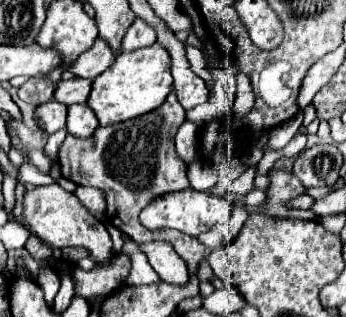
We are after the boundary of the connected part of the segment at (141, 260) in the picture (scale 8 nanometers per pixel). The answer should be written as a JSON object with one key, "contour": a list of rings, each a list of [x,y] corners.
{"contour":[[[124,242],[122,244],[122,254],[126,254],[132,262],[130,268],[130,276],[126,278],[128,286],[142,286],[142,284],[154,284],[158,282],[158,274],[154,272],[154,268],[148,264],[146,254],[140,250],[138,244],[134,242]]]}

